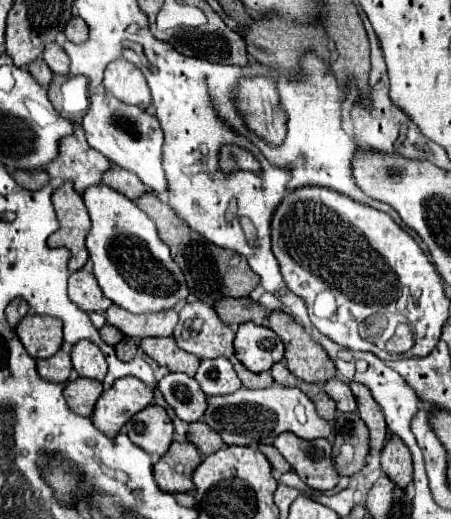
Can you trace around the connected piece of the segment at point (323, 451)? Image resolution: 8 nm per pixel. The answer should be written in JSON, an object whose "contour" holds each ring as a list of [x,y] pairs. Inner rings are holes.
{"contour":[[[285,432],[279,434],[273,444],[307,486],[321,492],[337,486],[341,476],[333,464],[333,444],[329,440],[309,442]]]}

